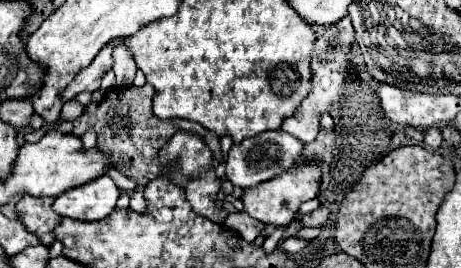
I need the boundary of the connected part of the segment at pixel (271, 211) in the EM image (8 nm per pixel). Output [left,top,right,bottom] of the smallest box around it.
[243,165,321,227]

